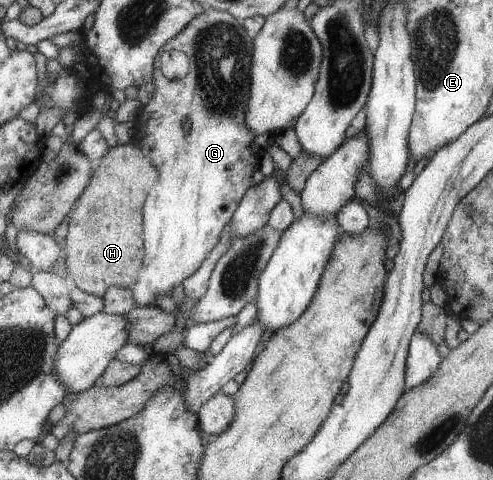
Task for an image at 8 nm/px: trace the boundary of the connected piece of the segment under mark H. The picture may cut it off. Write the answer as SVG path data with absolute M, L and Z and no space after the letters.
M134 142L110 147L94 164L90 182L69 212L62 247L65 271L80 290L102 297L108 287L130 289L136 282L145 251L140 210L158 176L155 166Z

